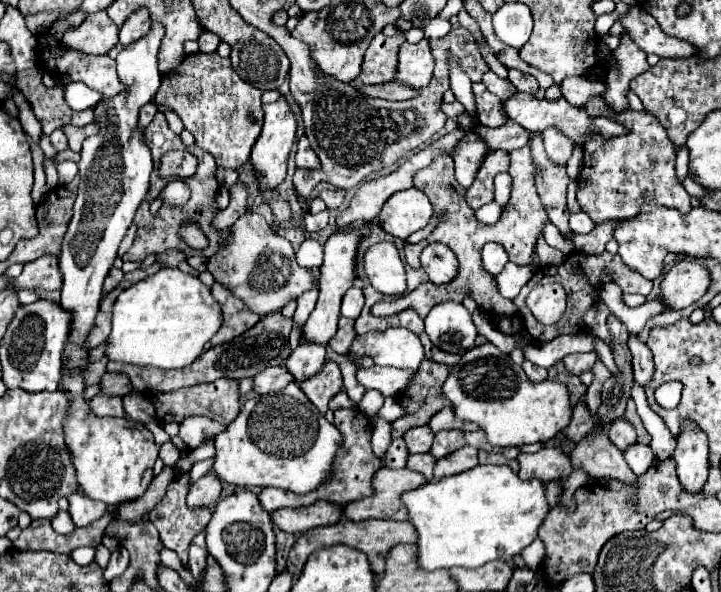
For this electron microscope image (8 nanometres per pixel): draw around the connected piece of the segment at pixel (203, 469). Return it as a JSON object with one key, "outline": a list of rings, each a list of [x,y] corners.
{"outline":[[[208,458],[208,460],[202,460],[202,462],[196,462],[190,470],[190,482],[196,482],[198,478],[202,478],[204,474],[208,474],[214,466],[214,458]]]}

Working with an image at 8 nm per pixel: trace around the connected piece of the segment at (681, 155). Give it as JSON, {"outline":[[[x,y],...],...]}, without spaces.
{"outline":[[[678,146],[676,148],[676,172],[678,172],[678,180],[684,182],[684,178],[688,174],[688,152],[686,152],[686,146]]]}

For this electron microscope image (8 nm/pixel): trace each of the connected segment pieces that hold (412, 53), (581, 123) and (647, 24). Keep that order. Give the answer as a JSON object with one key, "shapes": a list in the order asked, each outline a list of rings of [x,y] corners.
{"shapes":[[[[420,40],[418,44],[404,42],[398,54],[398,72],[396,80],[404,82],[412,88],[426,88],[434,70],[434,56],[430,52],[428,40]]],[[[514,94],[510,100],[504,102],[504,112],[510,120],[518,122],[520,126],[524,126],[530,132],[544,132],[546,128],[558,128],[566,138],[570,138],[572,146],[584,150],[586,140],[590,138],[612,138],[612,136],[622,136],[628,130],[612,118],[606,116],[590,116],[586,112],[586,108],[576,108],[572,106],[566,98],[558,98],[558,100],[546,100],[546,98],[536,98],[534,94]]],[[[634,6],[634,10],[628,16],[622,16],[622,24],[626,26],[626,34],[648,54],[656,54],[660,58],[696,56],[692,44],[686,44],[686,40],[666,36],[658,28],[658,22],[640,6]]]]}

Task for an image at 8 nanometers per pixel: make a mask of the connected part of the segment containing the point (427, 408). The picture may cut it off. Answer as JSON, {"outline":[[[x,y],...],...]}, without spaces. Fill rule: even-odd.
{"outline":[[[424,360],[420,364],[416,378],[400,394],[400,402],[408,408],[408,416],[394,422],[394,438],[402,438],[410,428],[428,424],[436,412],[440,412],[444,406],[450,406],[450,400],[442,396],[442,384],[446,382],[448,372],[450,370],[446,364],[432,360]]]}

